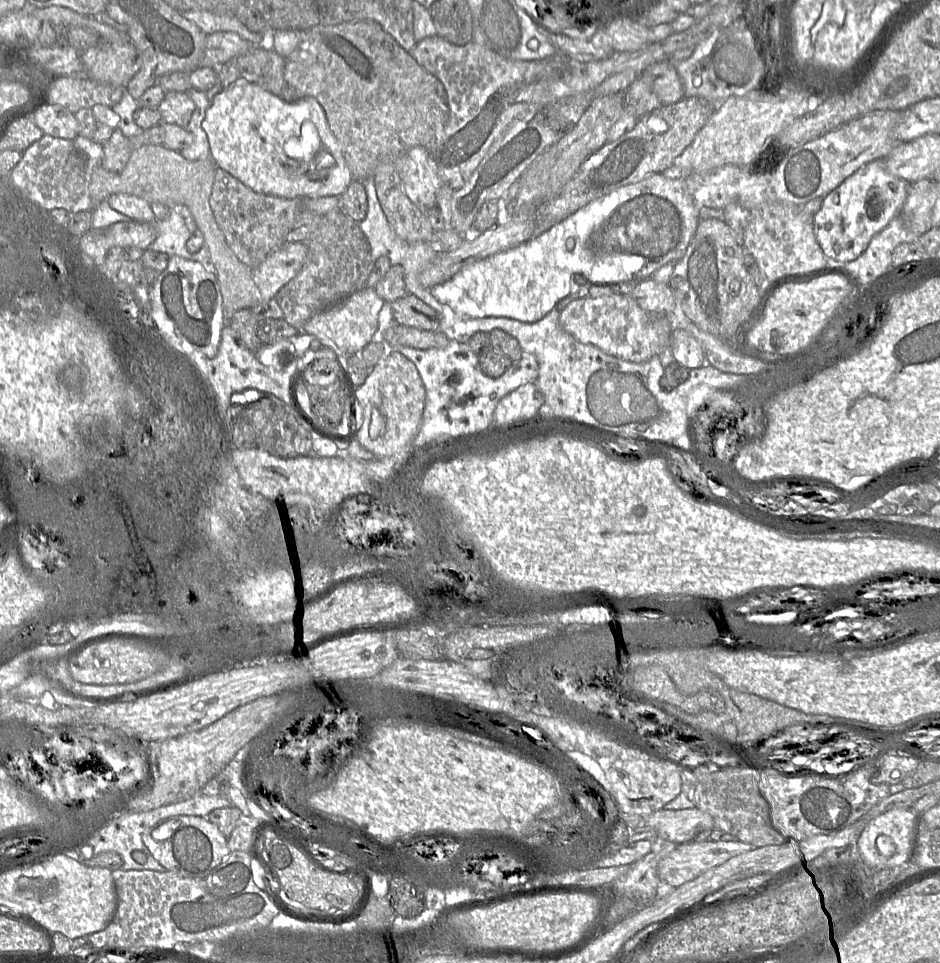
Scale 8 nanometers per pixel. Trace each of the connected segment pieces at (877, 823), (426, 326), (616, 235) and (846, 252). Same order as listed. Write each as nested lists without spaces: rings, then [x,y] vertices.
[[[892,808],[884,813],[876,816],[872,820],[861,820],[867,822],[867,828],[858,838],[857,846],[860,856],[875,871],[884,868],[893,868],[910,860],[915,847],[916,828],[918,824],[918,816],[913,808]]]
[[[411,293],[389,304],[394,322],[427,331],[439,330],[437,312]]]
[[[663,173],[649,175],[635,184],[618,188],[604,197],[590,202],[526,243],[499,252],[488,258],[475,260],[466,264],[452,278],[433,286],[430,291],[440,303],[448,305],[453,311],[464,316],[472,318],[507,317],[521,322],[537,322],[555,308],[561,299],[578,292],[582,288],[589,289],[593,285],[619,283],[624,281],[642,281],[651,278],[652,274],[663,265],[669,262],[677,262],[685,255],[687,247],[696,233],[700,219],[700,206],[695,202],[691,195],[685,178],[668,178],[664,176]]]
[[[884,160],[873,161],[823,197],[820,210],[813,216],[813,230],[823,253],[838,262],[858,258],[871,239],[897,217],[905,203],[910,184],[890,173]]]

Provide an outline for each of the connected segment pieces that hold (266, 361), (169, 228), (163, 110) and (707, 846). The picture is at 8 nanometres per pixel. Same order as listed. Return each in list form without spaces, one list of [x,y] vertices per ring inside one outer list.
[[[299,331],[298,334],[277,341],[273,344],[263,344],[262,348],[254,352],[257,359],[264,365],[282,374],[294,374],[295,381],[303,380],[300,375],[303,368],[303,357],[310,349],[319,349],[323,345],[317,337]]]
[[[177,207],[170,209],[166,219],[160,222],[155,220],[154,224],[156,238],[148,247],[149,250],[200,262],[208,271],[214,272],[214,266],[210,261],[210,254],[206,246],[203,246],[195,253],[188,250],[187,242],[191,237],[191,233]]]
[[[168,92],[165,93],[158,109],[163,124],[175,124],[187,128],[195,105],[189,93]]]
[[[736,840],[689,841],[659,862],[658,875],[663,883],[678,887],[752,849],[755,847]]]

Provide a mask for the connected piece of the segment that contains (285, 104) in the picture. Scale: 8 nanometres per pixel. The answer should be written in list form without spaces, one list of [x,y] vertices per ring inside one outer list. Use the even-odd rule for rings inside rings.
[[[237,81],[218,92],[213,97],[202,121],[203,129],[209,140],[211,158],[220,168],[258,193],[278,196],[285,199],[340,196],[346,191],[351,182],[353,182],[353,176],[346,163],[341,145],[331,131],[326,114],[320,104],[313,98],[303,97],[300,94],[298,95],[299,100],[297,102],[289,102],[280,96],[274,95],[246,81]]]

